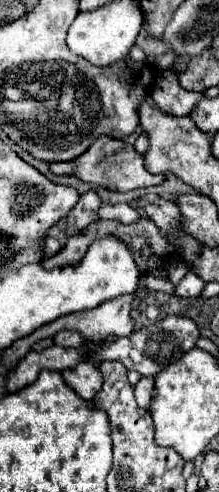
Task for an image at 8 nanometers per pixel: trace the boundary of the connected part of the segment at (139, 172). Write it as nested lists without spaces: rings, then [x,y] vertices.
[[[100,136],[82,156],[70,162],[54,162],[50,164],[50,170],[54,174],[74,174],[84,182],[96,184],[104,190],[110,192],[130,192],[136,188],[146,188],[146,186],[156,186],[166,180],[164,174],[152,174],[144,168],[144,154],[138,154],[132,144],[112,138],[112,136]]]

